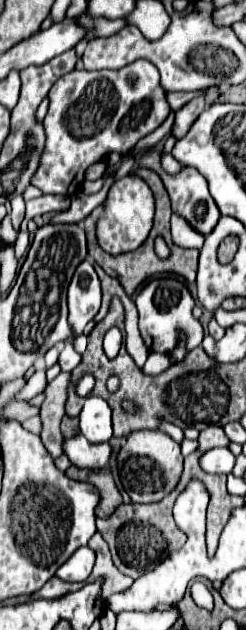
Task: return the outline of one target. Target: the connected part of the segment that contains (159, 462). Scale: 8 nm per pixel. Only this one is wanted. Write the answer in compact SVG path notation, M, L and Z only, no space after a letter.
M138 430L126 438L126 444L116 454L120 482L128 492L132 502L158 502L162 500L178 482L182 474L182 454L180 444L174 442L162 430Z

